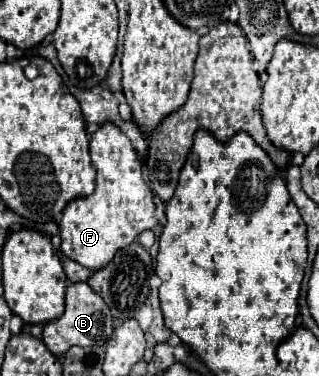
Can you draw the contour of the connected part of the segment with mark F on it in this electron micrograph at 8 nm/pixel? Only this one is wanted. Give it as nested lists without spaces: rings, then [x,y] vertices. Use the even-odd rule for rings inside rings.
[[[105,122],[99,126],[89,140],[91,162],[97,170],[95,192],[85,198],[73,198],[63,210],[63,218],[59,222],[61,234],[61,252],[87,266],[89,270],[103,268],[119,248],[131,244],[139,232],[153,230],[157,226],[155,218],[155,202],[149,184],[143,180],[141,160],[125,136],[125,132],[113,122]]]

